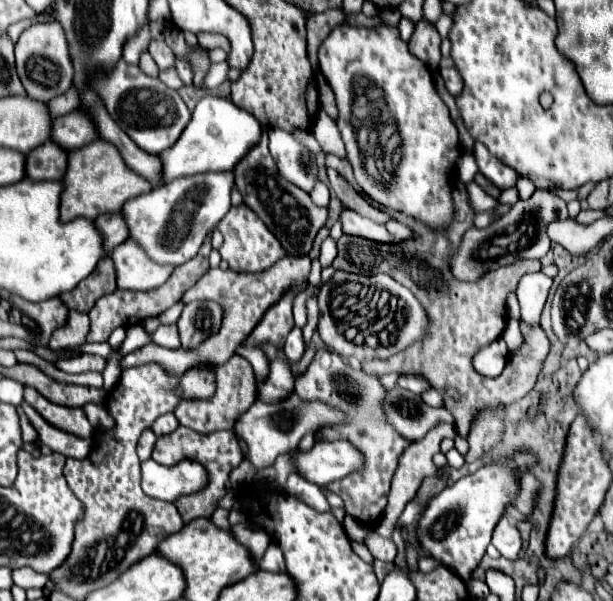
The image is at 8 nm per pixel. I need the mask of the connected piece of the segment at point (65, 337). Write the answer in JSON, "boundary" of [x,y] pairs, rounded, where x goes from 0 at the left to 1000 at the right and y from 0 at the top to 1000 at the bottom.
{"boundary":[[[111,516],[108,542],[88,549],[78,576],[88,582],[88,579],[108,579],[108,576],[137,572],[144,549],[147,549],[144,522],[134,522],[127,516]]]}

